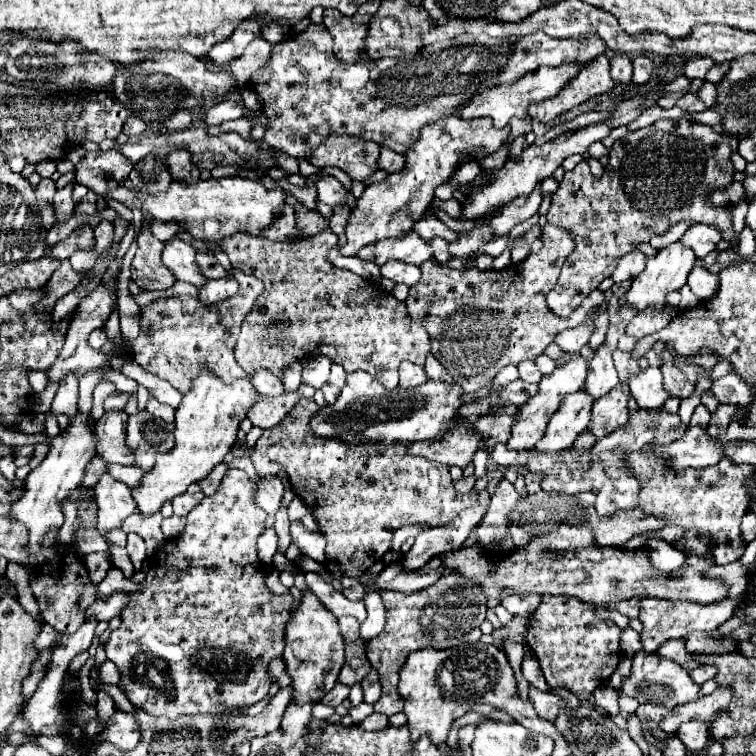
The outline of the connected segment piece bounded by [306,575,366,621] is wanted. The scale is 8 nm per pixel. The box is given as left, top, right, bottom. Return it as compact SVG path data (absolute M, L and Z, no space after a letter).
M306 575L306 583L310 587L310 591L326 605L326 609L330 609L336 617L342 615L352 615L360 621L364 621L366 617L366 607L364 601L348 601L340 591L336 591L330 583L326 583L324 579L320 579L318 575Z

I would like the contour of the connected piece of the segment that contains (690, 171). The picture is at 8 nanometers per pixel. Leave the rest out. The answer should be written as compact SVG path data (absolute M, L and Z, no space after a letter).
M660 119L650 127L638 129L634 133L628 133L626 137L618 139L612 145L610 151L610 163L604 171L602 177L594 177L594 181L590 181L588 187L582 187L582 195L586 197L586 205L582 205L582 211L568 217L568 213L564 215L562 209L562 217L560 217L560 205L556 205L558 195L554 195L552 201L552 209L548 211L550 223L568 229L572 241L574 241L574 251L568 255L560 279L554 285L554 289L548 293L546 303L548 307L558 315L558 317L568 317L594 289L598 289L598 285L606 279L612 277L618 261L626 255L636 251L638 243L650 243L654 231L652 225L652 207L642 207L642 203L680 203L680 217L682 219L690 219L696 223L706 223L712 227L718 227L722 233L722 239L734 249L738 247L738 235L732 227L732 213L730 207L712 207L708 205L708 195L718 191L718 189L726 189L732 181L734 181L734 165L732 165L732 153L736 153L738 149L738 139L732 135L720 135L716 133L712 127L708 125L700 125L700 123L692 123L686 119Z

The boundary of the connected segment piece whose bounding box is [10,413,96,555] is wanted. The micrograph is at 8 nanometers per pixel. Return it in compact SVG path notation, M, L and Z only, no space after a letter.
M80 413L70 419L72 425L60 437L52 439L48 457L36 469L28 473L20 499L12 503L10 519L26 525L28 537L30 537L26 549L30 555L36 555L44 547L44 539L52 531L52 527L62 527L64 523L62 503L82 485L84 465L96 455L96 449L94 449L96 441L92 437L92 429L88 427L88 421L90 421L90 415L80 415Z

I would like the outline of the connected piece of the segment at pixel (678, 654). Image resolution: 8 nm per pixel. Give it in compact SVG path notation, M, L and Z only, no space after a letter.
M668 639L658 651L656 651L658 657L666 657L666 659L672 659L676 661L680 667L684 669L696 669L698 663L692 661L690 653L684 649L684 639Z

